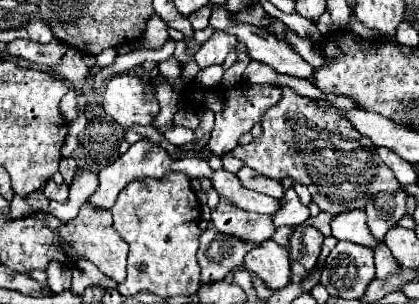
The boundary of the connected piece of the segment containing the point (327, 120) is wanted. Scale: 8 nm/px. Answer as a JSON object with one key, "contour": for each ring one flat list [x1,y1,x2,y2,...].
{"contour":[[290,87,280,89,280,103,262,117,262,137,254,139,250,145,238,145,234,151,220,157,236,157,256,173,274,181,292,179,294,183,306,185,320,211,332,217,352,209,364,209,378,191,400,191,400,183,380,159,368,137,352,129,344,117,320,109,312,99,296,95]]}

